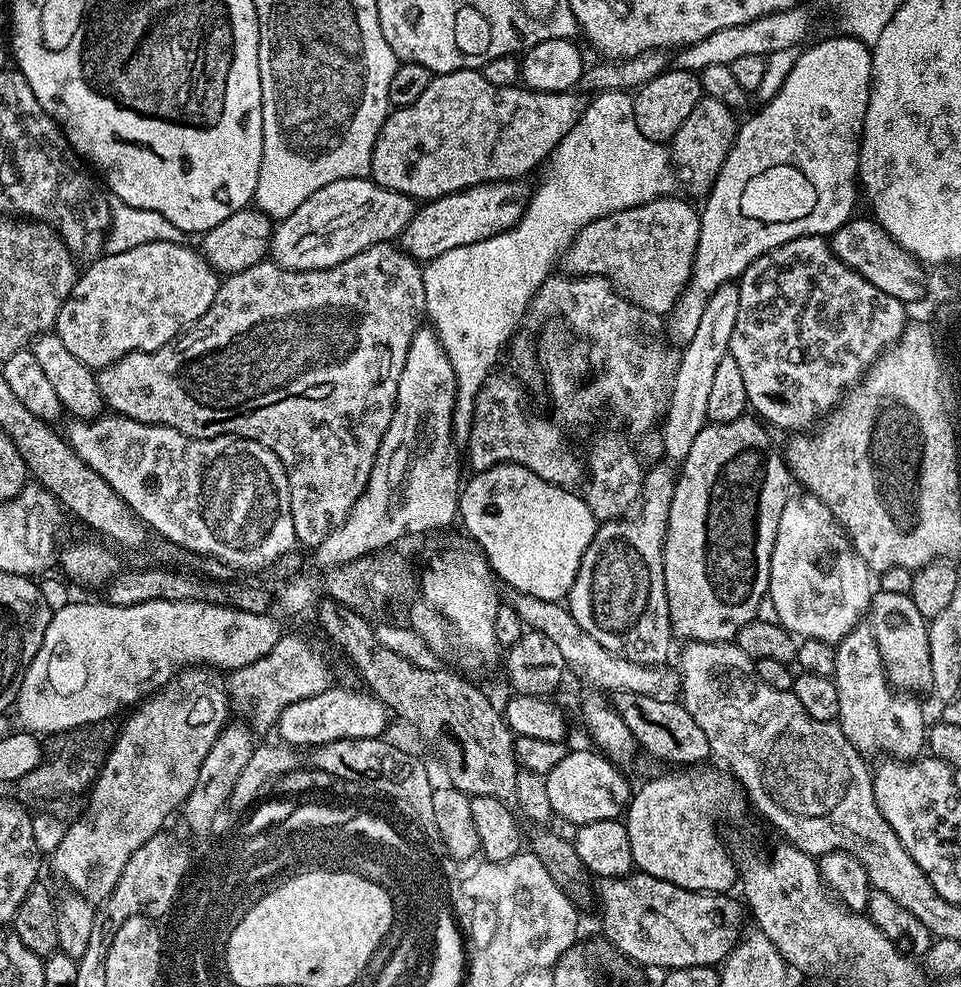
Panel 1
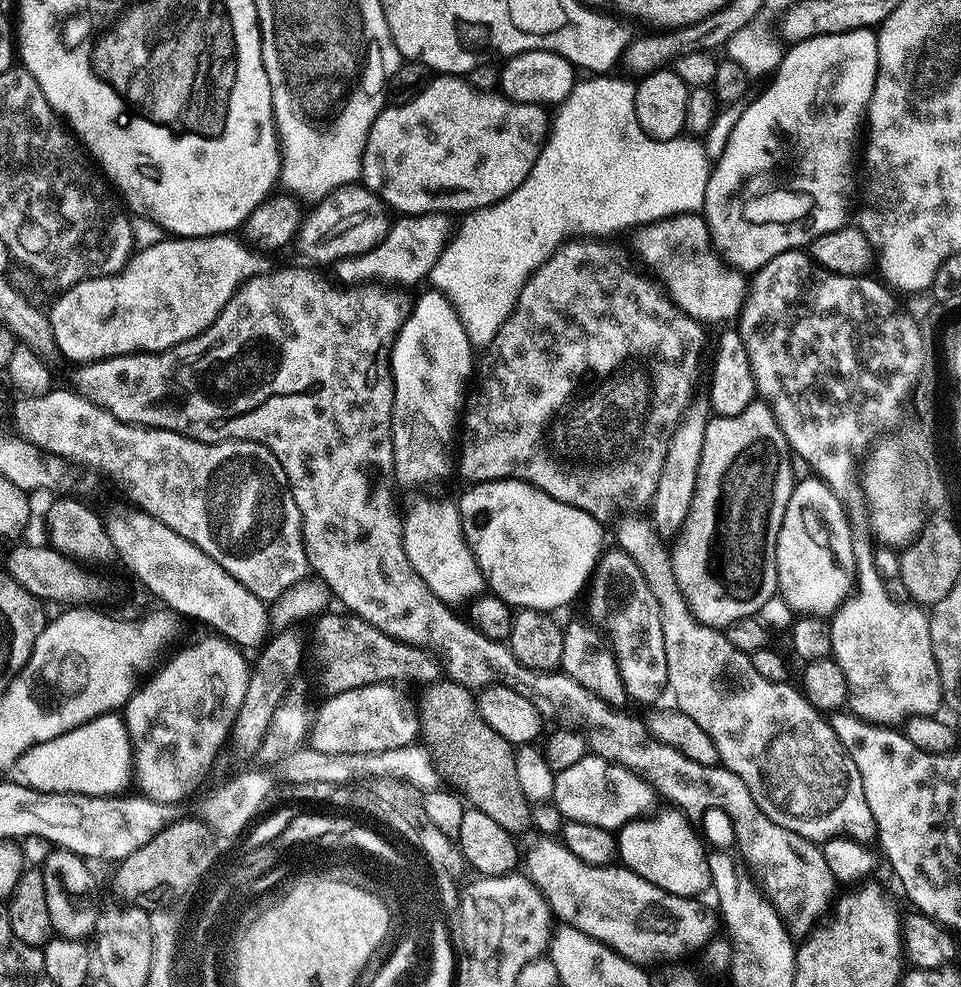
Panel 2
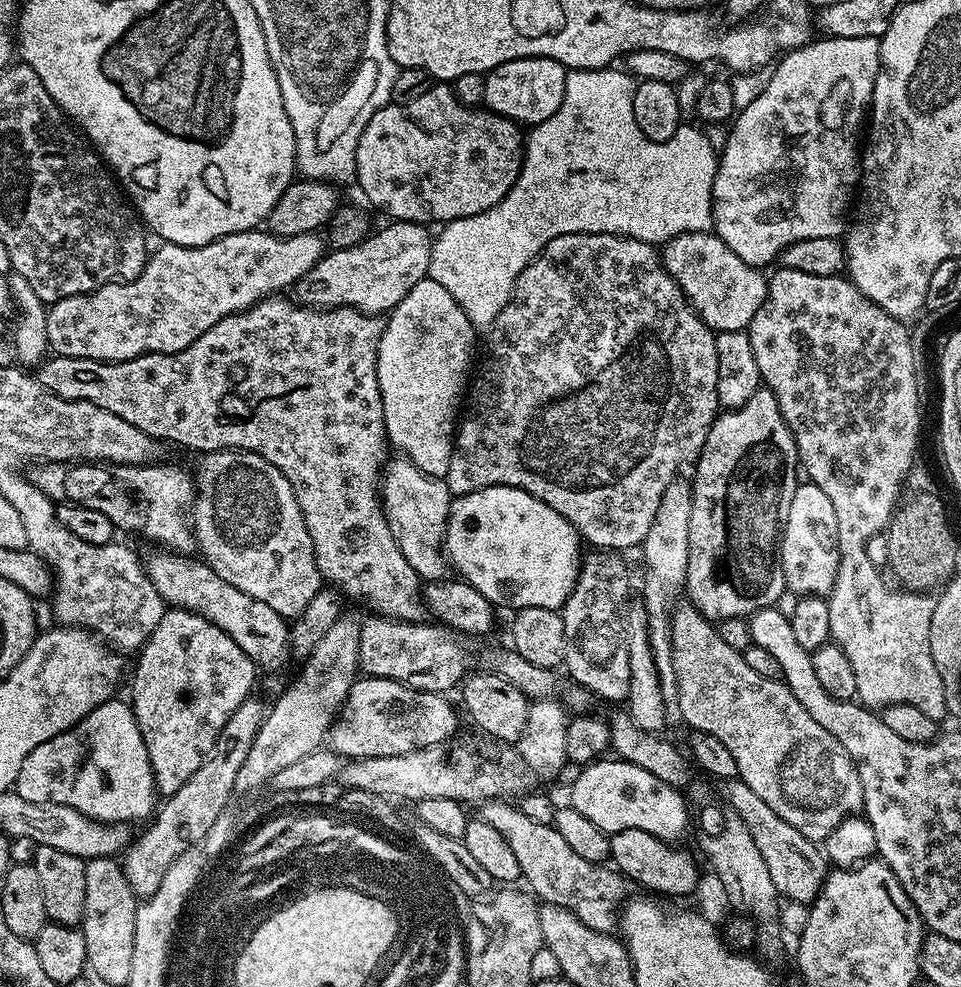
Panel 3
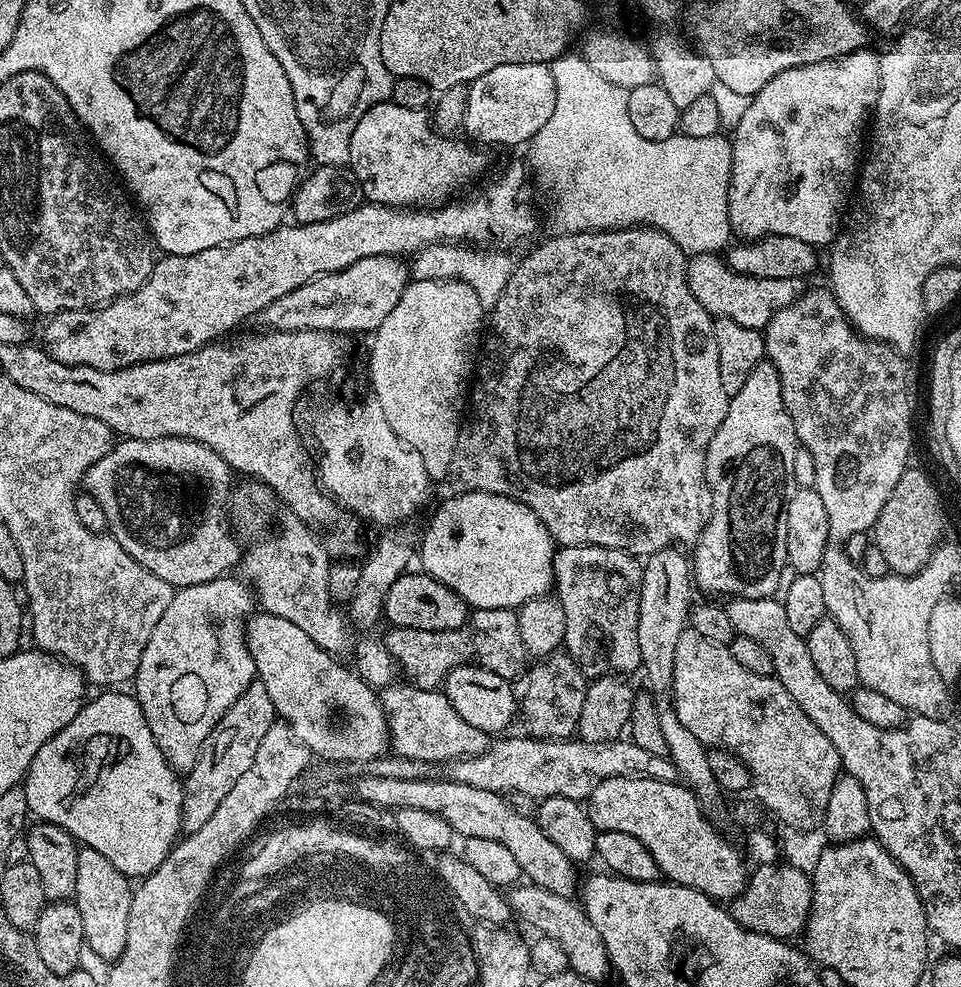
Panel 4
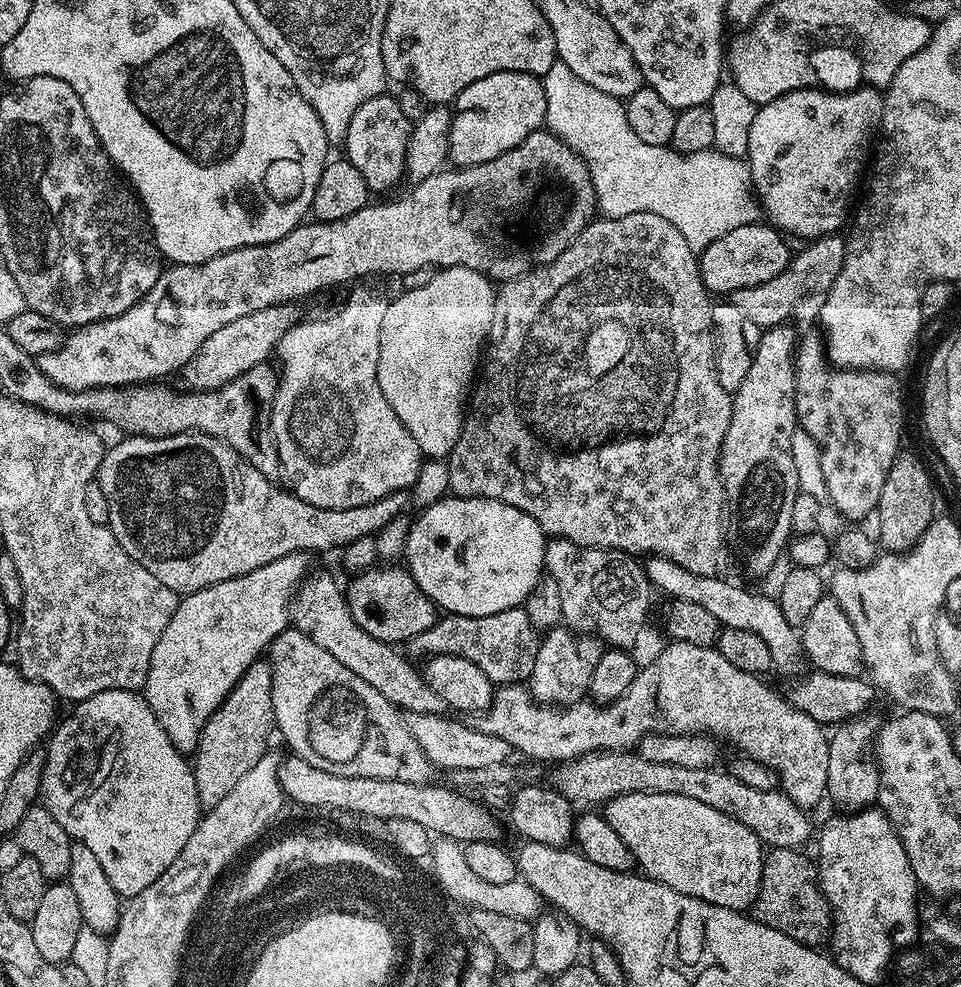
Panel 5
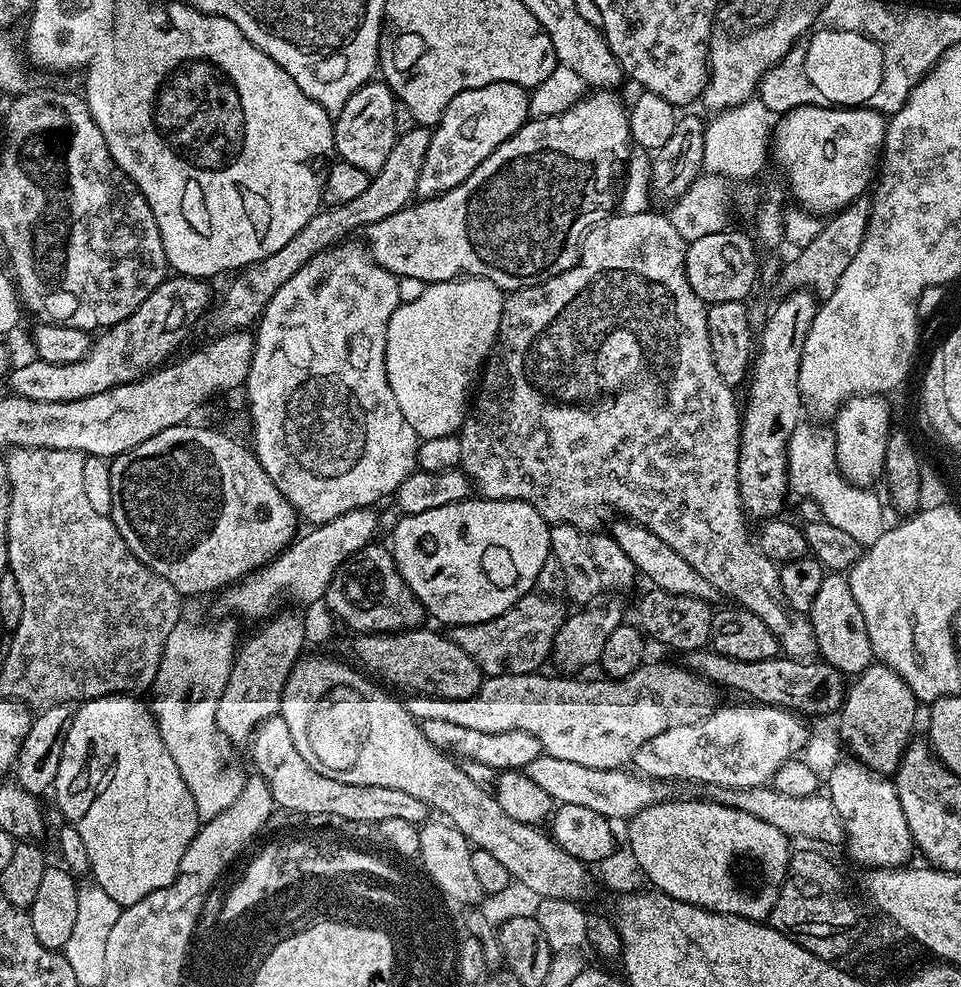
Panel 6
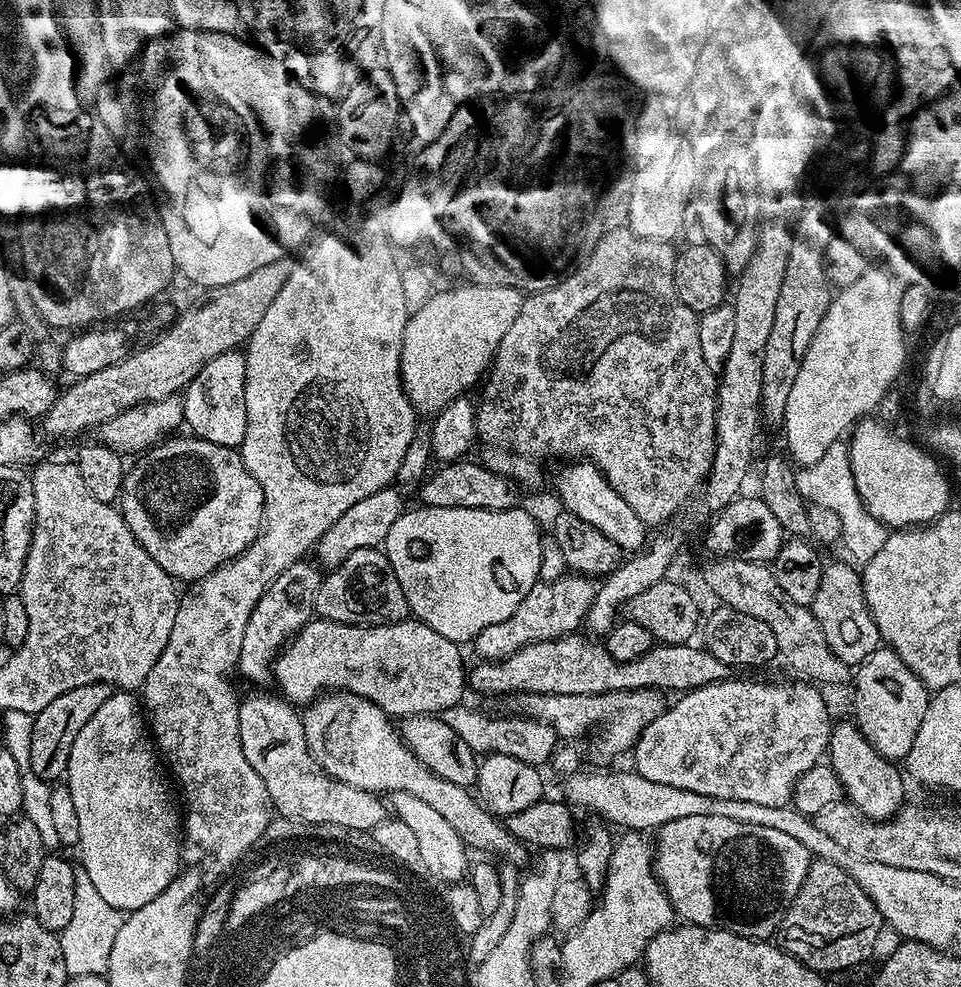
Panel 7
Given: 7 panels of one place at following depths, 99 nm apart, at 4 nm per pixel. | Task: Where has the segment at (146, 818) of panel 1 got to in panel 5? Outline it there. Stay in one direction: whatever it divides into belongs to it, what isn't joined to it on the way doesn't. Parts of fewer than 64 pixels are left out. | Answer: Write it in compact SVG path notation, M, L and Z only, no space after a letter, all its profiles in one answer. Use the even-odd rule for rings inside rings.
M307 552L286 554L266 566L258 566L258 570L250 570L250 574L226 578L226 582L187 593L179 601L173 617L158 638L142 687L142 695L150 710L158 718L162 730L166 730L166 738L170 738L179 752L195 753L206 722L215 714L218 706L222 706L230 690L234 690L238 678L242 678L253 662L265 655L275 636L289 627L294 593L310 572L308 560L310 556Z

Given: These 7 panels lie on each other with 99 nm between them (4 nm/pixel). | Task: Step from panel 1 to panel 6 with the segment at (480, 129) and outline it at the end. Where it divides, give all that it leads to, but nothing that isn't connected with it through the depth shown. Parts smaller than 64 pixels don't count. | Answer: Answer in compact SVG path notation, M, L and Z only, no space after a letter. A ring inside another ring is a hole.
M369 82L354 90L354 94L350 94L350 99L346 101L346 106L342 106L342 110L334 116L336 156L369 174L382 170L397 138L394 126L396 103L396 97L383 82Z

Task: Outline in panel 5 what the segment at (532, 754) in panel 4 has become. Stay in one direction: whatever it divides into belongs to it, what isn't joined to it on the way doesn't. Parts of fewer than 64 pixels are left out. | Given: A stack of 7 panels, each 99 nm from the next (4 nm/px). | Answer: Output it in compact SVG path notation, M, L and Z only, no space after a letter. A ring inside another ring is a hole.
M625 750L623 752L595 751L585 756L579 756L577 760L565 760L559 765L556 772L554 787L557 792L572 801L576 806L600 806L605 802L621 796L622 794L682 794L682 798L694 798L697 802L703 802L705 806L714 806L714 810L722 810L722 814L730 814L742 826L750 826L754 834L758 834L761 842L769 849L795 848L808 840L812 832L812 820L805 809L800 808L782 790L771 788L770 790L754 790L754 786L745 786L740 779L732 775L731 771L719 772L719 767L709 766L674 766L667 762L646 762L646 758L640 756L639 751Z

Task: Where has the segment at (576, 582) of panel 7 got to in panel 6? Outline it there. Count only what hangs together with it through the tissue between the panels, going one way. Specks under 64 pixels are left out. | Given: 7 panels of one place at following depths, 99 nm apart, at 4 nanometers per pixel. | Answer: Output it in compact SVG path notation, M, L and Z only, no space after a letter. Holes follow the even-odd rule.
M533 590L527 596L518 598L518 602L514 602L514 606L510 606L510 610L506 610L486 622L455 625L451 629L450 638L459 648L466 650L466 654L470 654L470 658L474 658L474 662L485 677L501 676L502 674L539 673L543 669L540 667L544 663L546 665L549 663L554 638L558 634L566 615L566 609L559 604L560 602L555 596L545 596Z

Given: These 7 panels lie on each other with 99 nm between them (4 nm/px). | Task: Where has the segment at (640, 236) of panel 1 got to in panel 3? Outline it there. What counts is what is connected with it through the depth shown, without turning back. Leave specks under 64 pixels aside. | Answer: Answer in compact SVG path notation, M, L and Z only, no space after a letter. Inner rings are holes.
M712 230L678 234L663 245L662 259L670 278L678 282L692 309L713 333L745 331L768 293L768 276L742 262L732 246Z

